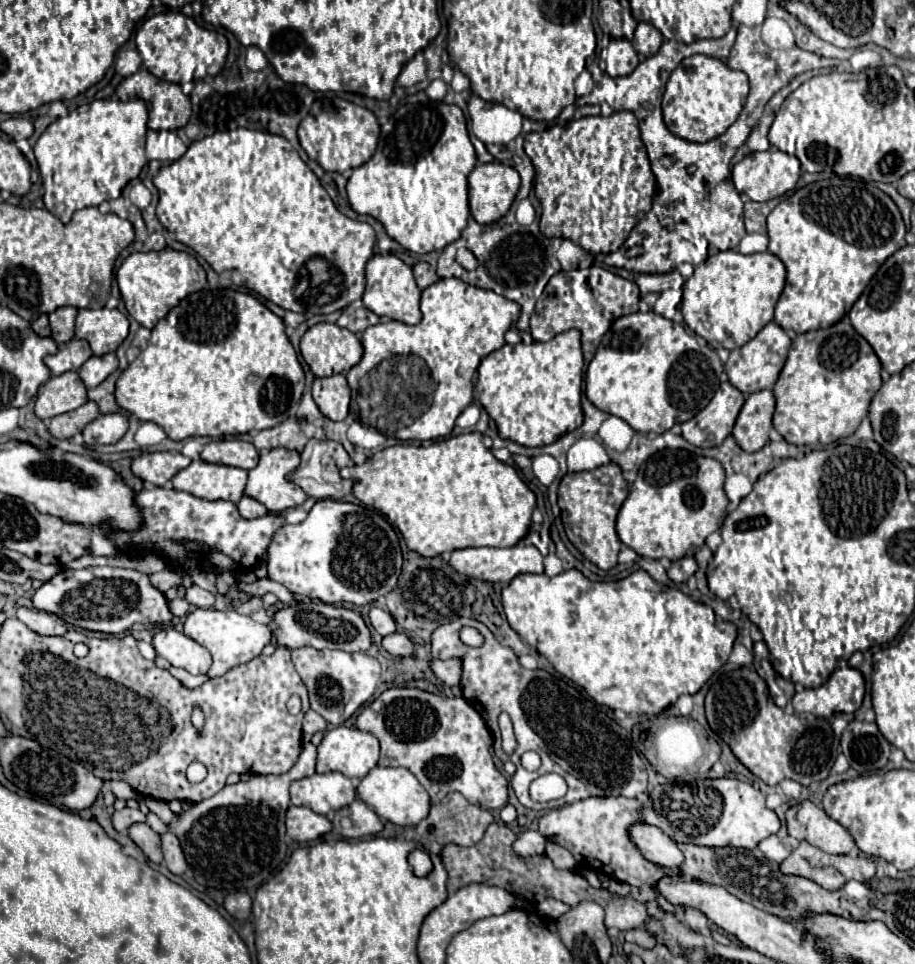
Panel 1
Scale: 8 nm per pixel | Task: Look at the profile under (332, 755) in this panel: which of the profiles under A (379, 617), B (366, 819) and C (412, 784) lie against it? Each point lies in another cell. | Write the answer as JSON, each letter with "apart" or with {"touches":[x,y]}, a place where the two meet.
{"A":"apart","B":"apart","C":{"touches":[367,772]}}

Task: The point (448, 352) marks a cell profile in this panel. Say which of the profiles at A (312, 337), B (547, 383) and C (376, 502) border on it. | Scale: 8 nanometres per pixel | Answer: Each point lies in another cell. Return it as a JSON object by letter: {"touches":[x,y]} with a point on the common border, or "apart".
{"A":{"touches":[362,353]},"B":{"touches":[478,367]},"C":{"touches":[424,442]}}

